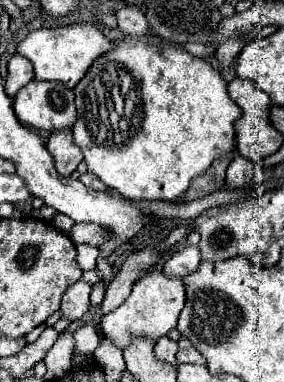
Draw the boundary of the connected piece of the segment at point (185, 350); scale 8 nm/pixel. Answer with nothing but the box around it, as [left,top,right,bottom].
[178,339,206,365]

